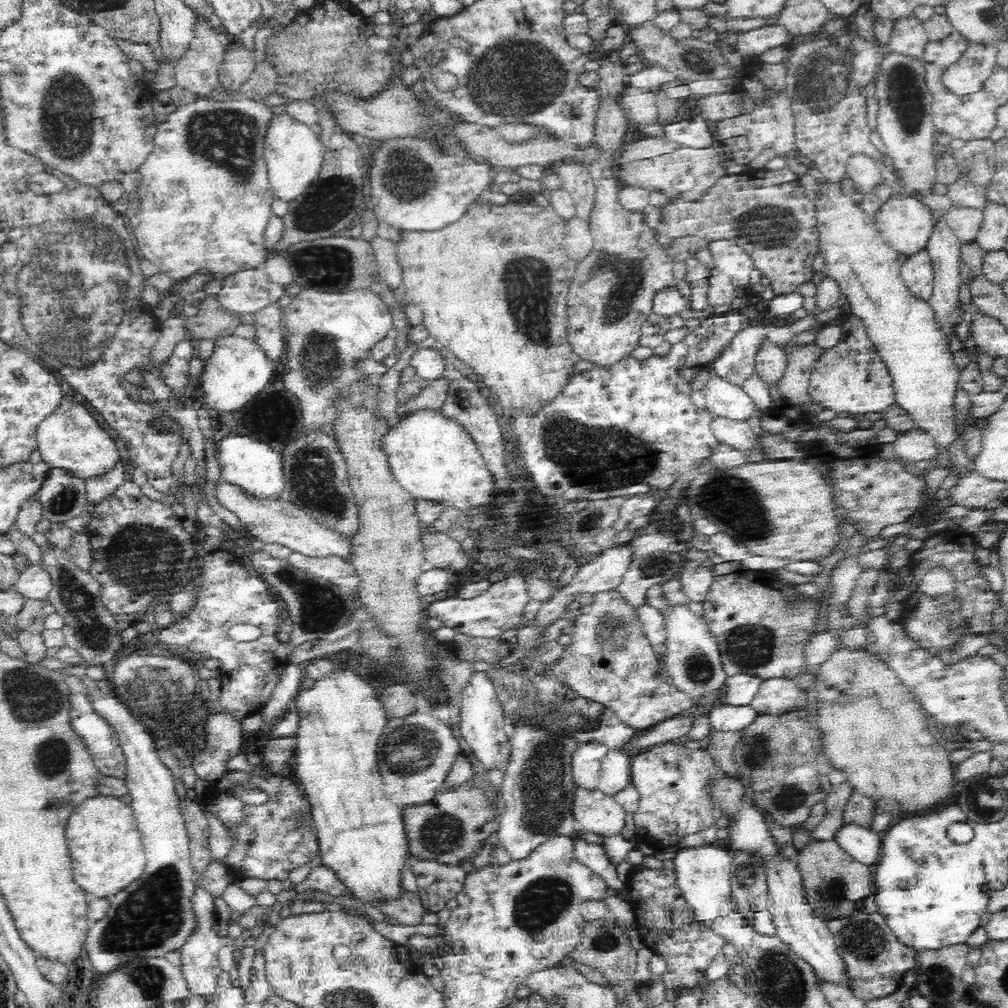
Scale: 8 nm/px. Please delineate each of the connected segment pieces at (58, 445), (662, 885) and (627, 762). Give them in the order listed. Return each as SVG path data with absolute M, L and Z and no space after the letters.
M64 396L62 407L49 418L46 418L38 426L37 448L40 451L42 460L47 466L52 468L61 468L73 475L77 480L90 480L108 474L117 467L118 462L125 463L123 454L118 452L118 447L114 438L104 431L100 424L92 417L92 414L80 403L73 401L71 396Z
M635 867L626 884L626 892L644 946L665 959L667 967L662 979L666 987L687 989L698 984L706 976L706 970L714 956L722 951L726 940L710 932L704 924L696 920L694 910L678 889L674 867Z
M610 749L601 761L598 789L607 796L614 797L631 784L632 755Z

